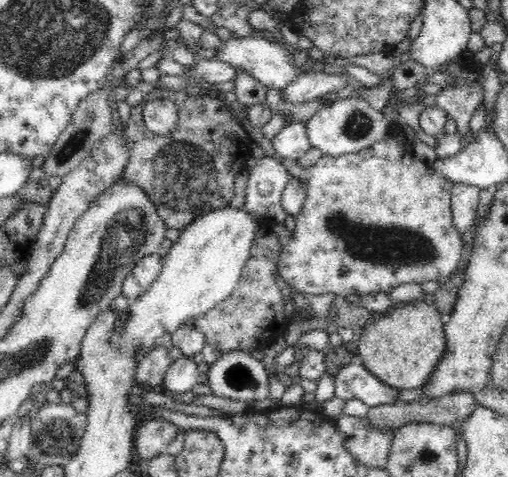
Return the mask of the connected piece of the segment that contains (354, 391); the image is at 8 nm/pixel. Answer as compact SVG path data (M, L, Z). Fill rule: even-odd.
M354 360L335 374L334 396L346 402L357 397L371 408L398 403L399 391L379 380L362 362Z

